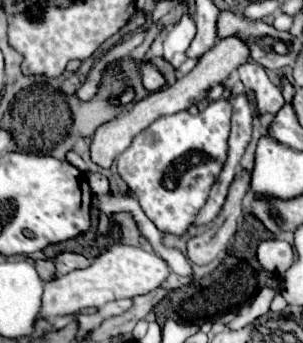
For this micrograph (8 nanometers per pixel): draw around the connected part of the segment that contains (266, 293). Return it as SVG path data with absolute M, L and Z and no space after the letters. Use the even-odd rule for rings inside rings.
M263 287L263 289L257 293L257 297L253 299L253 303L251 303L251 305L249 305L249 307L243 311L243 315L237 319L237 327L243 327L243 325L247 325L247 323L255 321L257 317L261 317L261 315L269 313L271 301L273 301L273 297L275 297L277 293L279 293L277 289Z

